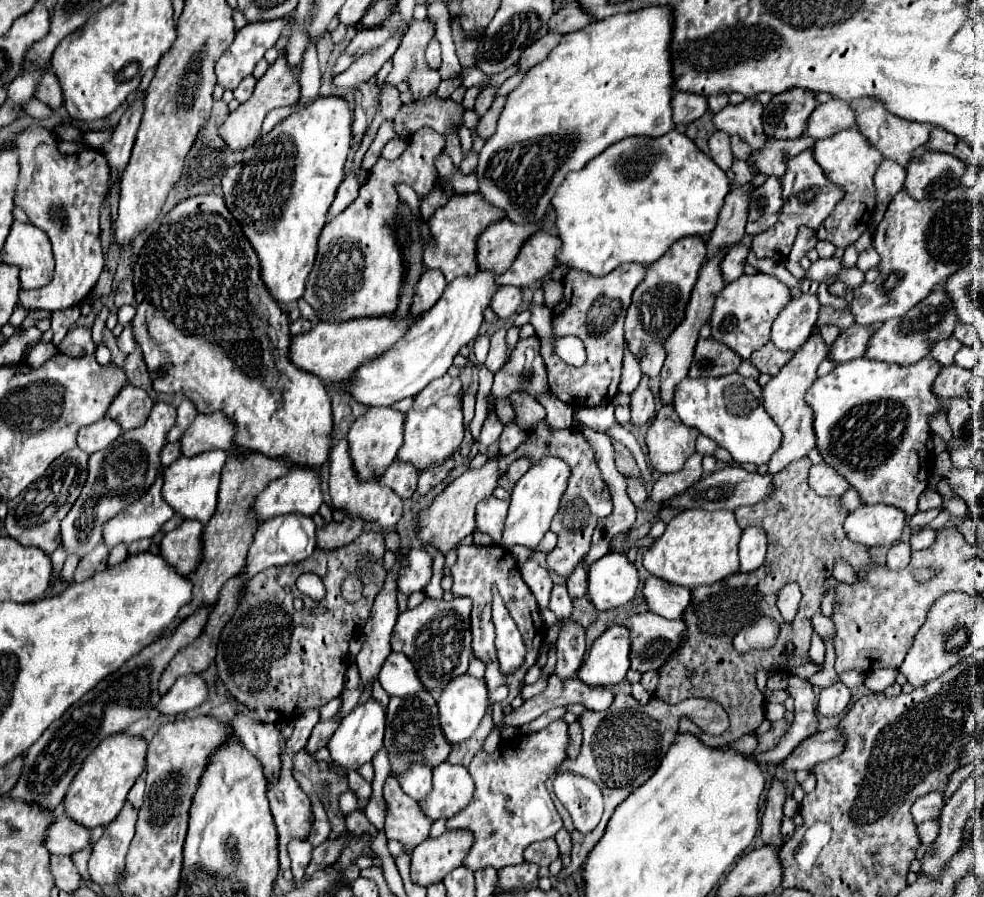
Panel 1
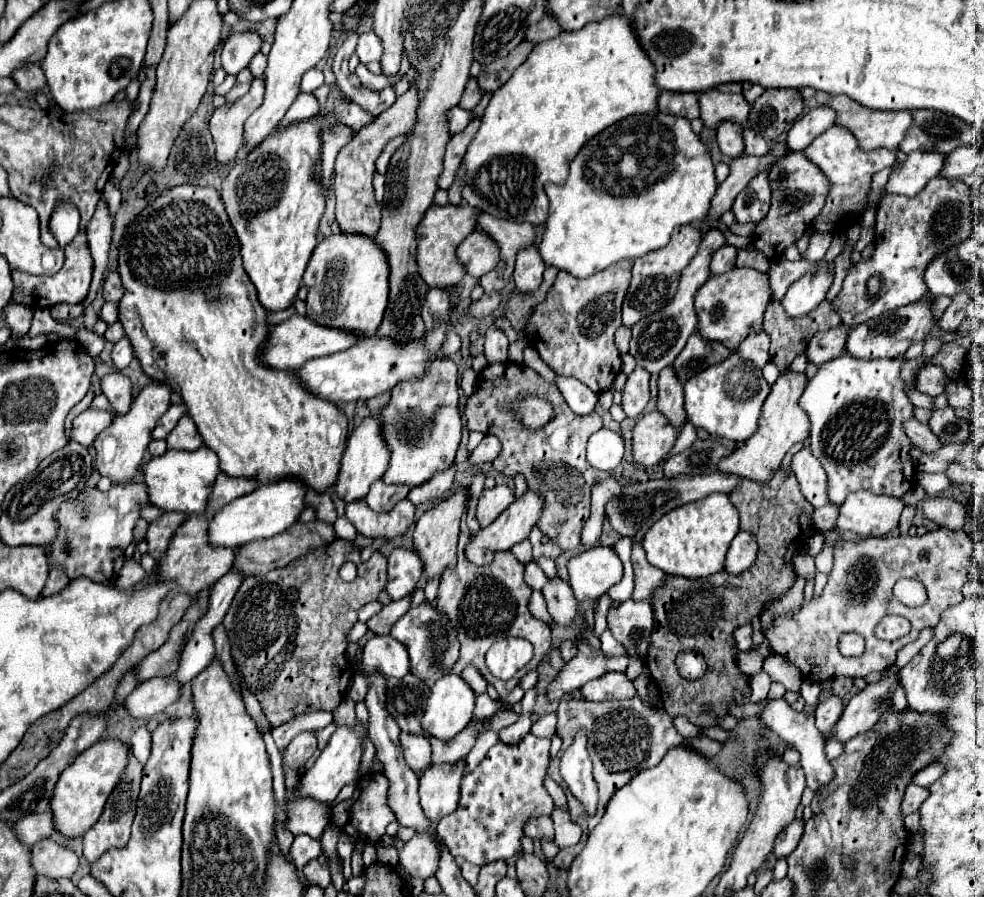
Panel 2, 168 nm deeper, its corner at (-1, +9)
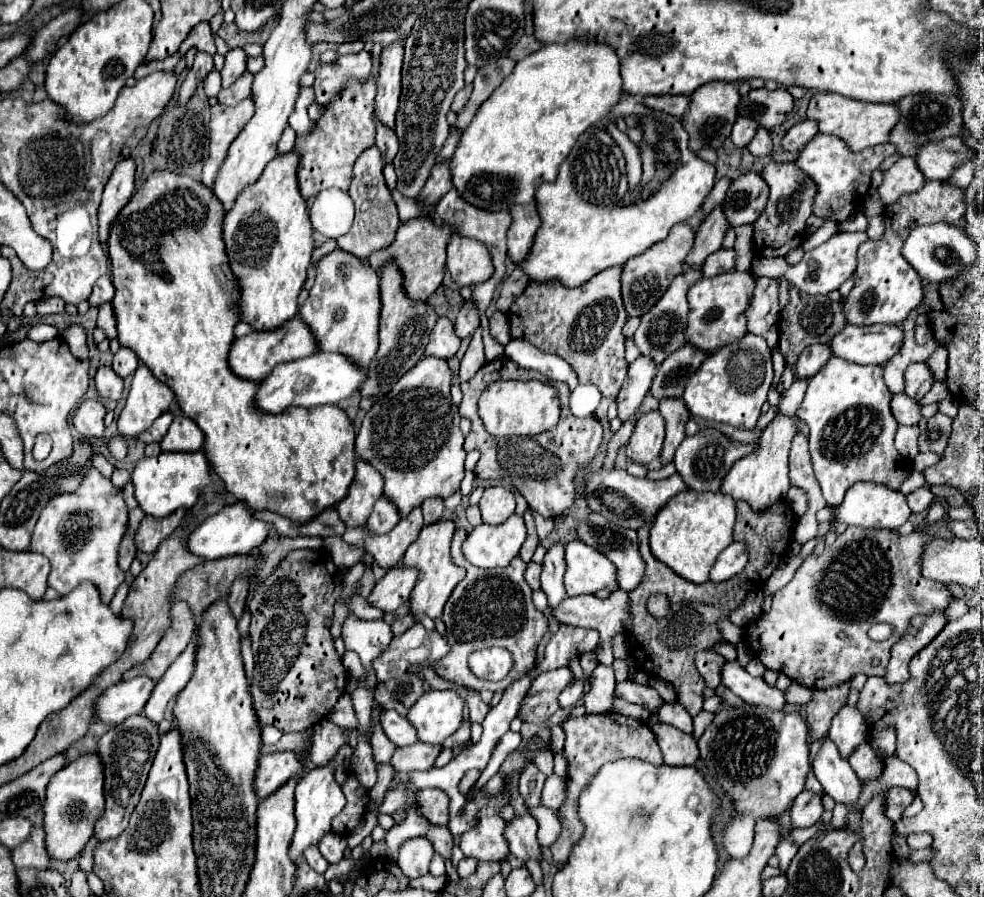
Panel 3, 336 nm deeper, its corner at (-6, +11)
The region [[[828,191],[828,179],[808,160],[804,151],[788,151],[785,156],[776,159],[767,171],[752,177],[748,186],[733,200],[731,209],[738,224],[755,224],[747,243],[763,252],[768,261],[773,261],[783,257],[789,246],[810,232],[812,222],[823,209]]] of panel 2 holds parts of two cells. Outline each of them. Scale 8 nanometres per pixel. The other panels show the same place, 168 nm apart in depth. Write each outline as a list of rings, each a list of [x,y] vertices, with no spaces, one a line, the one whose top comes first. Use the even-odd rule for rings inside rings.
[[[788,151],[785,156],[776,159],[767,173],[771,189],[770,209],[766,217],[755,224],[747,243],[763,252],[768,261],[773,261],[783,257],[789,246],[810,232],[812,222],[821,213],[828,197],[829,182],[822,171],[808,160],[804,151]]]
[[[767,171],[752,177],[748,186],[741,190],[731,206],[738,224],[758,224],[768,214],[771,201],[771,189]]]

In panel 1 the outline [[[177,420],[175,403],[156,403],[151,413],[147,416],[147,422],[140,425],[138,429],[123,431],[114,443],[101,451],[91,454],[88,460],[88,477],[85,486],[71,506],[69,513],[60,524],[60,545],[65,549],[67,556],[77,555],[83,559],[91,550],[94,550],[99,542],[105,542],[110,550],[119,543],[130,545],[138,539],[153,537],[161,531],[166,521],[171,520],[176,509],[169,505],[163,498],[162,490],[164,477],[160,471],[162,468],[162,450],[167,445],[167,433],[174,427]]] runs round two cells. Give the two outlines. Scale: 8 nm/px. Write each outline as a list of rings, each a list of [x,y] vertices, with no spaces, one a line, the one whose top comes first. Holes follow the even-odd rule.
[[[165,402],[156,403],[153,406],[151,413],[147,416],[147,422],[140,425],[138,429],[131,429],[129,431],[123,431],[114,443],[101,451],[96,451],[91,454],[88,460],[88,477],[86,479],[85,486],[79,495],[79,498],[75,501],[75,504],[71,506],[69,513],[63,518],[63,522],[60,524],[60,545],[65,549],[67,556],[77,555],[79,559],[83,559],[91,550],[94,550],[99,542],[103,539],[103,526],[113,519],[119,511],[127,508],[130,503],[134,503],[135,500],[141,499],[141,496],[145,495],[145,492],[149,490],[151,485],[157,479],[162,468],[162,450],[167,445],[167,433],[174,427],[177,420],[177,410],[175,403],[168,404]]]
[[[159,474],[153,485],[141,499],[119,511],[103,526],[103,539],[110,550],[119,543],[130,545],[138,539],[153,537],[161,531],[166,521],[171,520],[176,509],[163,498],[163,474]]]

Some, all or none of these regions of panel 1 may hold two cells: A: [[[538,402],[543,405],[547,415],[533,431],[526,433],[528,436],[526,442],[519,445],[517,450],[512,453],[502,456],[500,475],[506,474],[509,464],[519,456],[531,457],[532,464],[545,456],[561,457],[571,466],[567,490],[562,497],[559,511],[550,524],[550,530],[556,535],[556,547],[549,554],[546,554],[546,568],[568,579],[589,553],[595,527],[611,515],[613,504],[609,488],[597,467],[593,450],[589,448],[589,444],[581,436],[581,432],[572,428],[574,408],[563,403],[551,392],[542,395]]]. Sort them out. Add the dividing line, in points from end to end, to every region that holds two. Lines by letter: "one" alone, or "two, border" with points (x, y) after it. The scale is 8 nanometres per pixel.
A: two, border (544, 419), (545, 423), (552, 429), (571, 428)

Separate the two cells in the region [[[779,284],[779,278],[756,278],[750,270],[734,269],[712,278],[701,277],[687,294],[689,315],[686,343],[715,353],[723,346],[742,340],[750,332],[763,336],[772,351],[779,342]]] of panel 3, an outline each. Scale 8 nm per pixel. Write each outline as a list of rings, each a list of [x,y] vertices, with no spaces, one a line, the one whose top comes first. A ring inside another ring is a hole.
[[[750,270],[724,272],[716,277],[704,278],[694,282],[687,294],[689,301],[686,343],[705,352],[715,353],[719,348],[742,340],[747,334],[745,311],[753,298],[757,278]]]
[[[757,277],[753,298],[745,311],[747,331],[763,336],[771,351],[779,342],[779,284],[779,278]]]

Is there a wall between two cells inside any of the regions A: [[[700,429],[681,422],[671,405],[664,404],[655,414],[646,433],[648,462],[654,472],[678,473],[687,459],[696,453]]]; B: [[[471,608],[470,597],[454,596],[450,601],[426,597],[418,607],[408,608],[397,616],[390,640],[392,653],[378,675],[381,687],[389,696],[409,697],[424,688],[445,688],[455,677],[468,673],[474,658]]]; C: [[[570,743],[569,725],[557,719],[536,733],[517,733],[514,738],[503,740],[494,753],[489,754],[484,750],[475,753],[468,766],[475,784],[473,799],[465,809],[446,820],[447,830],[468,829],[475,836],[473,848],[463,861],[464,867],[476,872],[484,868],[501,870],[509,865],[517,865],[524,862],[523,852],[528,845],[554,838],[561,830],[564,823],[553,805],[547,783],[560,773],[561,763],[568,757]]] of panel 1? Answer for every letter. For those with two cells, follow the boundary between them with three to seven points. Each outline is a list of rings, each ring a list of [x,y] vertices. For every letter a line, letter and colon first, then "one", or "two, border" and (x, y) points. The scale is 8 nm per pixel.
A: one
B: two, border (392, 652), (400, 651), (408, 658), (424, 687)
C: one

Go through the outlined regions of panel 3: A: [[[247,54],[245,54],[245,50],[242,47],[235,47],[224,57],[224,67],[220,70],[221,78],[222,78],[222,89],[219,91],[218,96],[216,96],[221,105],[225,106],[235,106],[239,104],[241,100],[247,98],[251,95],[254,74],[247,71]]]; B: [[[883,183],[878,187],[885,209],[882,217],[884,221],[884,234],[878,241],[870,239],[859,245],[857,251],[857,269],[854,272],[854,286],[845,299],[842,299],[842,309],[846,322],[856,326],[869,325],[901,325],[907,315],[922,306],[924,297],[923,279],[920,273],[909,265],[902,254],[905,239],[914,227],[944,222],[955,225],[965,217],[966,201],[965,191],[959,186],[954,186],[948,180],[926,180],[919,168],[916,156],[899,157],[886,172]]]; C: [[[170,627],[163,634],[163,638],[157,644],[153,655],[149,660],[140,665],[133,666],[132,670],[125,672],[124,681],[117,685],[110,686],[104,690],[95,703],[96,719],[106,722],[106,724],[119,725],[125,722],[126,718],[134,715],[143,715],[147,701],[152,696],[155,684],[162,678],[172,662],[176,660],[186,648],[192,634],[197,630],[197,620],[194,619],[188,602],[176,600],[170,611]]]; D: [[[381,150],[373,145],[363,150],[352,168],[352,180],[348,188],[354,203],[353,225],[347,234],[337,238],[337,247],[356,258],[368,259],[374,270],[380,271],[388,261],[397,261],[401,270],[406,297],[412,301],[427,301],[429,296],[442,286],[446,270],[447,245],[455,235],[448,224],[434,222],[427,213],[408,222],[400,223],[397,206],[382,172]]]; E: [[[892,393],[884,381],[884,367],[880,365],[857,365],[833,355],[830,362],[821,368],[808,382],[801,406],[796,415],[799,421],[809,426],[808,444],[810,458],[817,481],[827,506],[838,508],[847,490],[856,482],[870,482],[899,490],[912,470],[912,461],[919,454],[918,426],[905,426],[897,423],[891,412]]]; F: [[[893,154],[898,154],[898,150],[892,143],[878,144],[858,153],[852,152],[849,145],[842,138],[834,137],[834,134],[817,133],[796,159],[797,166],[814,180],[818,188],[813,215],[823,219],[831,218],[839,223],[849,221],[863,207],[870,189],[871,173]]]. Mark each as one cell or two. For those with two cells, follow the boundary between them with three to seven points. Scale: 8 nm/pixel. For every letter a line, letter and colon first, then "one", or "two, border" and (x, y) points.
A: two, border (246, 71), (232, 83), (222, 87)
B: two, border (926, 180), (915, 192), (904, 193), (895, 201), (885, 206)
C: two, border (124, 681), (138, 675), (146, 675), (156, 682)
D: two, border (400, 223), (392, 242), (383, 249), (378, 249), (371, 253), (368, 258)
E: two, border (899, 424), (894, 435), (893, 445), (910, 462)
F: one

